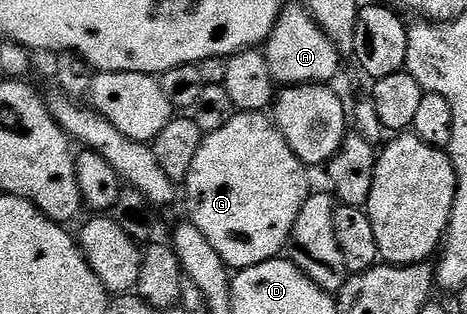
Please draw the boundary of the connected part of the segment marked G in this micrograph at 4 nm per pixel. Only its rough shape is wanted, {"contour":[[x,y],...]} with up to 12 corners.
{"contour":[[270,115],[204,135],[190,223],[228,269],[274,260],[309,195]]}

